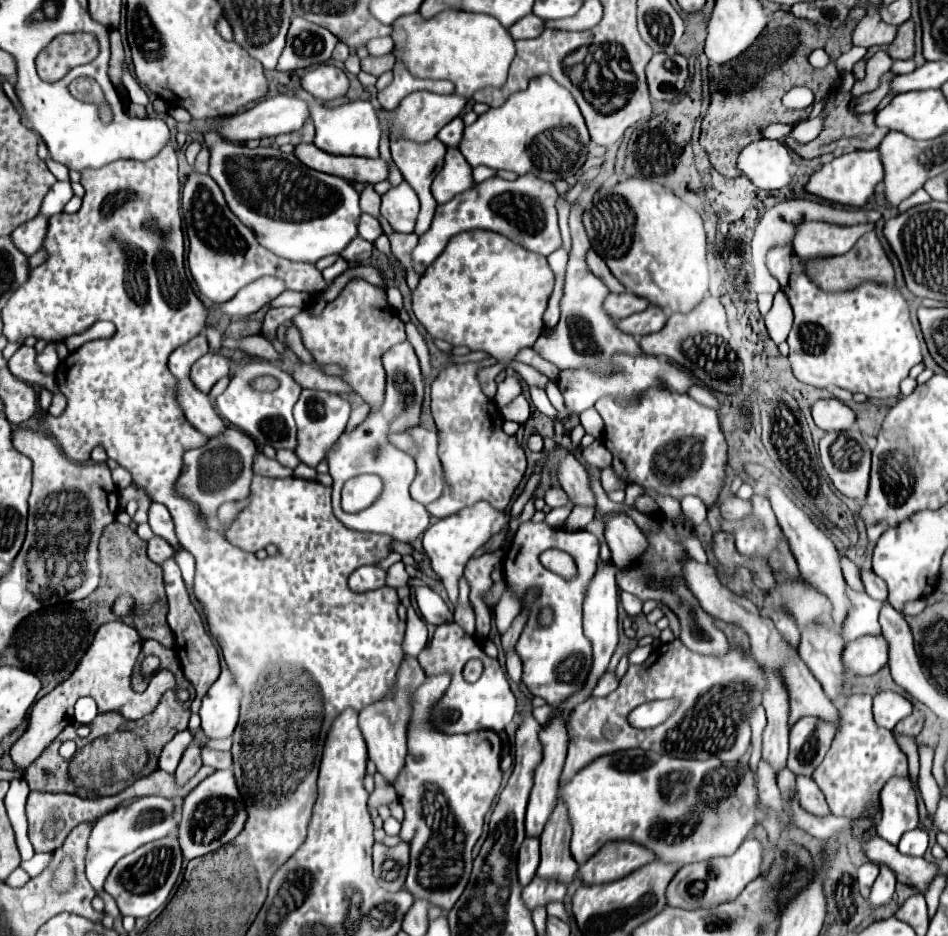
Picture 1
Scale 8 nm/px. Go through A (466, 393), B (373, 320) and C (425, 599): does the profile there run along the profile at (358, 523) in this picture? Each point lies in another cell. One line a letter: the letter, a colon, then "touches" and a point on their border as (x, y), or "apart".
A: touches (428, 512)
B: touches (385, 375)
C: apart

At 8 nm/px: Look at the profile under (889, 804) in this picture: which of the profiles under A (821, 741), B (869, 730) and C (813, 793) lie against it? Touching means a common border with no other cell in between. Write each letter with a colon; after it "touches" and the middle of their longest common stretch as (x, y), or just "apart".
A: apart
B: touches (888, 780)
C: apart

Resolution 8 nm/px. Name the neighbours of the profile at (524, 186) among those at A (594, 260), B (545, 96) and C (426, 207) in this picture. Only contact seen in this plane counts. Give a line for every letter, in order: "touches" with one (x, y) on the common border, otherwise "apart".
A: apart
B: touches (537, 176)
C: touches (431, 221)

